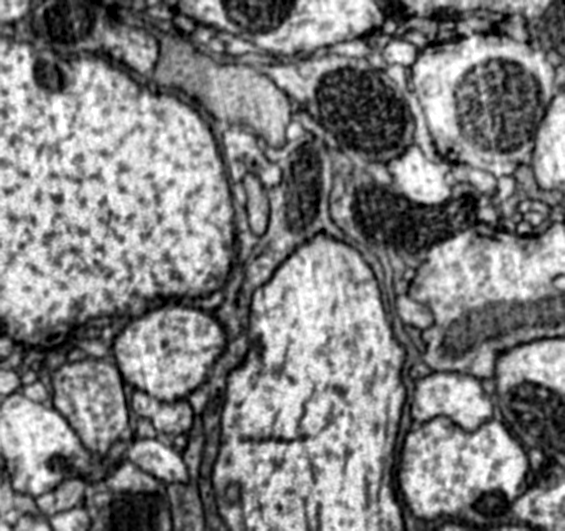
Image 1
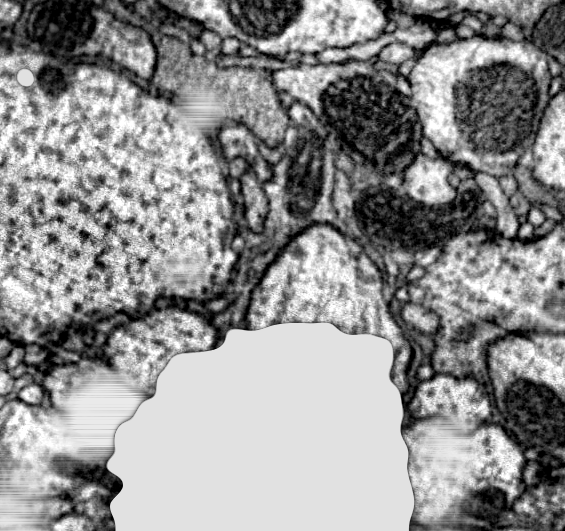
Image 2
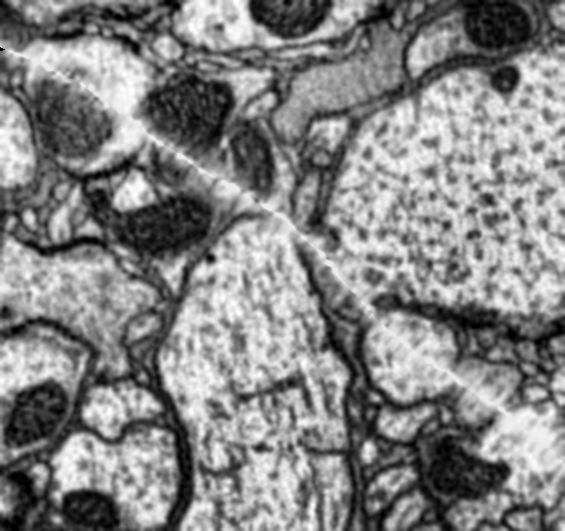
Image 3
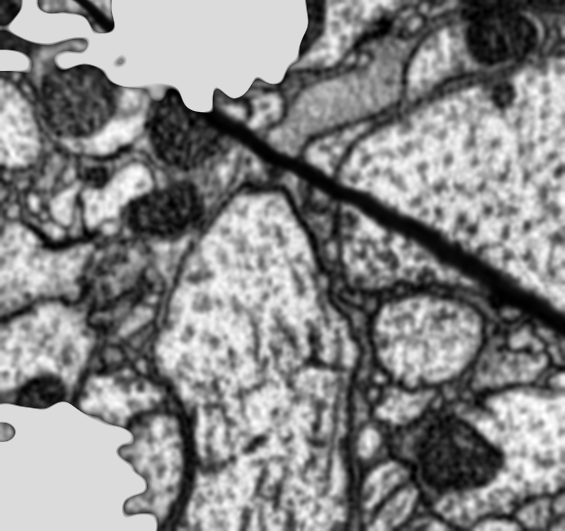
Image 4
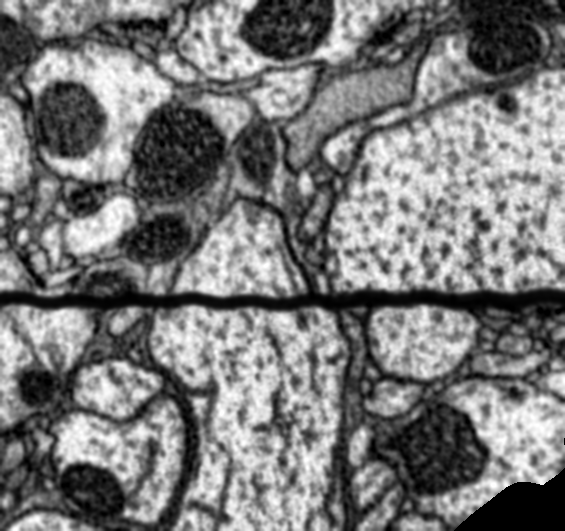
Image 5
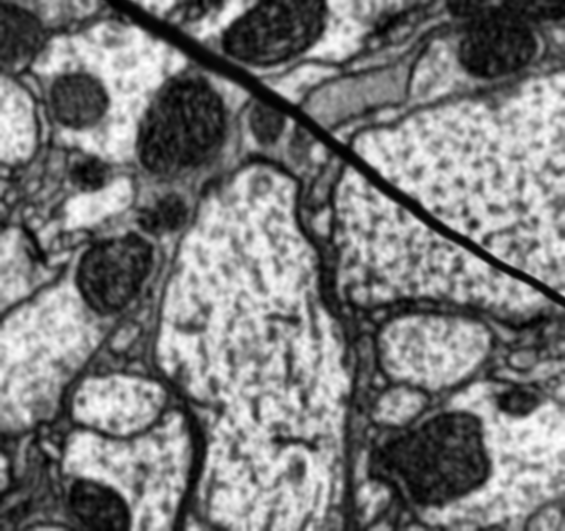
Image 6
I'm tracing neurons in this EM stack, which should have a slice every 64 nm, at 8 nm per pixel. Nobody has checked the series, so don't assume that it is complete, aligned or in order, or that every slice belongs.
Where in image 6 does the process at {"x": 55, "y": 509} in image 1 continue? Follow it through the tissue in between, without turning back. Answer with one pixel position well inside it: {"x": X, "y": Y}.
{"x": 545, "y": 527}

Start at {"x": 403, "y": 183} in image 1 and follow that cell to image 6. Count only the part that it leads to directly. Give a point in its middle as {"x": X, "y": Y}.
{"x": 84, "y": 211}

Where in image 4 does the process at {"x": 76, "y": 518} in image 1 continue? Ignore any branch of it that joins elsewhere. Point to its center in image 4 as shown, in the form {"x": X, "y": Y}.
{"x": 488, "y": 530}

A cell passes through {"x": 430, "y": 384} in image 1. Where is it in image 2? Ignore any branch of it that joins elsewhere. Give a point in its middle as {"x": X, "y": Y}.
{"x": 462, "y": 401}

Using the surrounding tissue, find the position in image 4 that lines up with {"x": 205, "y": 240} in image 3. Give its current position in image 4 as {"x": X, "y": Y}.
{"x": 205, "y": 227}

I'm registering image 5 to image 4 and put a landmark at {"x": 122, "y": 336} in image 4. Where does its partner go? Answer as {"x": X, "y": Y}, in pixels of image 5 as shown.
{"x": 116, "y": 327}

